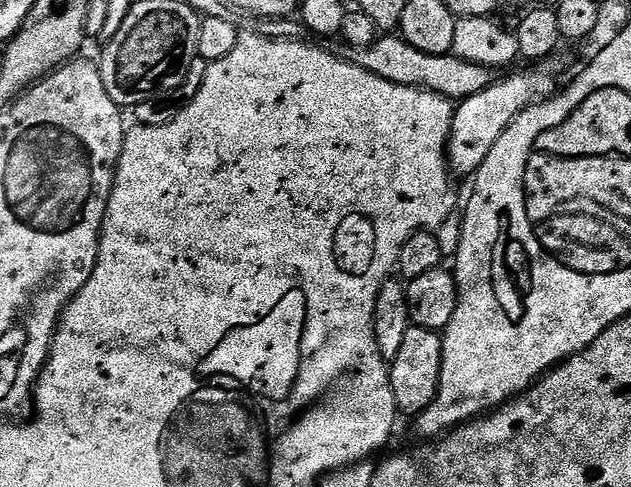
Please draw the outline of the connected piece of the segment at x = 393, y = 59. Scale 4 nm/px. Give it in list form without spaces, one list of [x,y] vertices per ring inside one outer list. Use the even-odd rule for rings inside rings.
[[[390,32],[379,36],[372,44],[359,46],[353,51],[354,65],[380,76],[384,80],[392,80],[392,84],[415,86],[418,90],[430,90],[451,100],[461,100],[468,96],[476,96],[476,92],[484,92],[496,80],[491,67],[481,66],[463,58],[449,54],[429,54],[420,52],[420,48],[412,48],[397,33]]]

